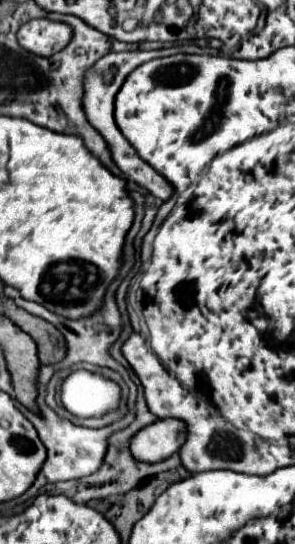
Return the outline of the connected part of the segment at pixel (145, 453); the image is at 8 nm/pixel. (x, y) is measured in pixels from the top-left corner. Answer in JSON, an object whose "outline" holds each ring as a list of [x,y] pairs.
{"outline":[[[157,420],[145,428],[141,428],[131,440],[129,450],[137,462],[155,464],[169,454],[175,454],[185,442],[185,424],[177,420]]]}

